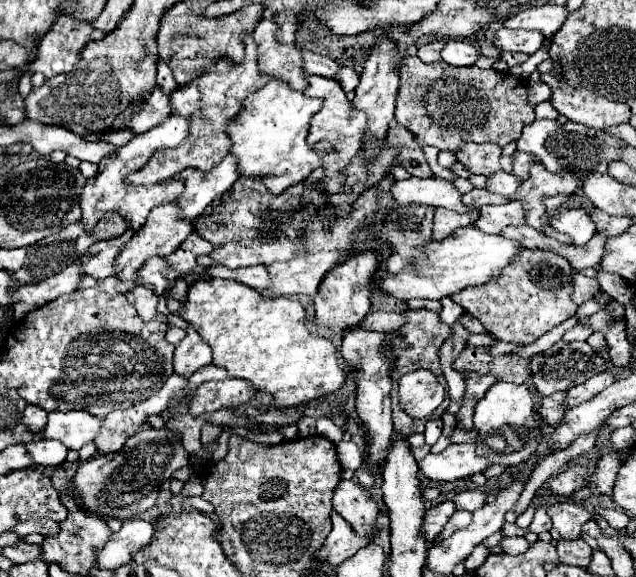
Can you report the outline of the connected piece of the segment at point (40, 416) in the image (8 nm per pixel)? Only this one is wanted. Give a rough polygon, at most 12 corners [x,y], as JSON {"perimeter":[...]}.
{"perimeter":[[28,405],[20,421],[28,431],[42,431],[46,411]]}

